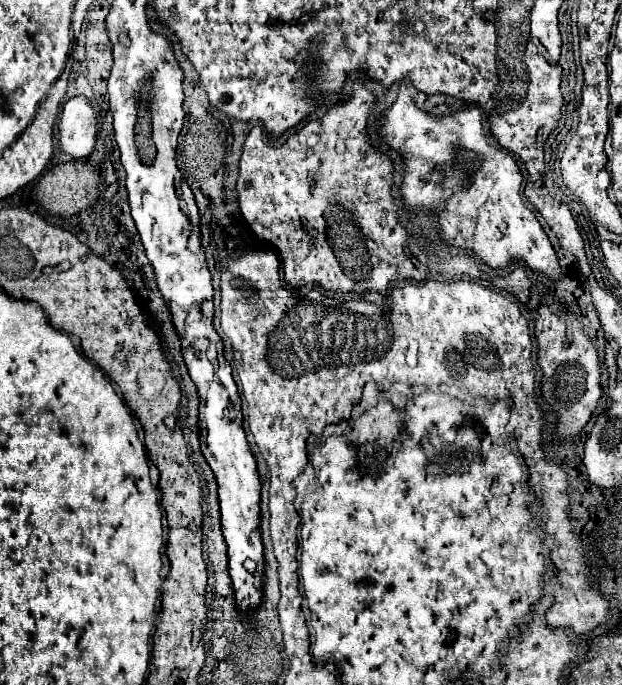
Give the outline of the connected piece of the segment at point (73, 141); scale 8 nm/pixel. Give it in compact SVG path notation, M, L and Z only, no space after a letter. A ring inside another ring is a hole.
M79 95L79 105L61 109L59 117L59 147L75 159L87 157L93 151L97 135L97 115L87 97Z

